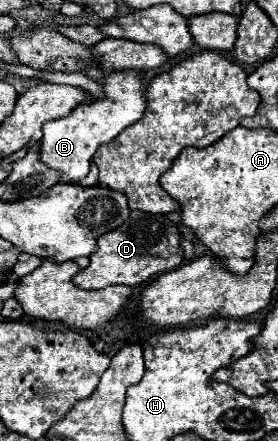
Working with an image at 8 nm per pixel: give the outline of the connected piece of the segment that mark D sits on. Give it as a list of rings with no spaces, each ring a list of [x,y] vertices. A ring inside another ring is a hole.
[[[130,212],[126,222],[122,222],[116,230],[98,238],[98,246],[90,256],[90,264],[80,270],[72,282],[84,290],[98,290],[112,284],[138,286],[152,280],[158,274],[170,272],[178,268],[184,260],[180,248],[180,230],[178,226],[164,214],[148,214],[148,212]]]

